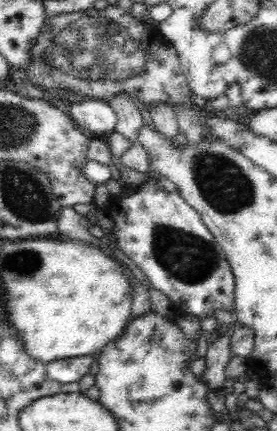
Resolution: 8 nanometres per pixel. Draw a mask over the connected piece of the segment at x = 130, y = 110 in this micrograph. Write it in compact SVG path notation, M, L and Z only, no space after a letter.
M117 91L111 95L108 104L113 108L117 123L114 127L114 135L124 135L133 143L137 142L137 129L143 125L143 118L136 103L126 91Z

